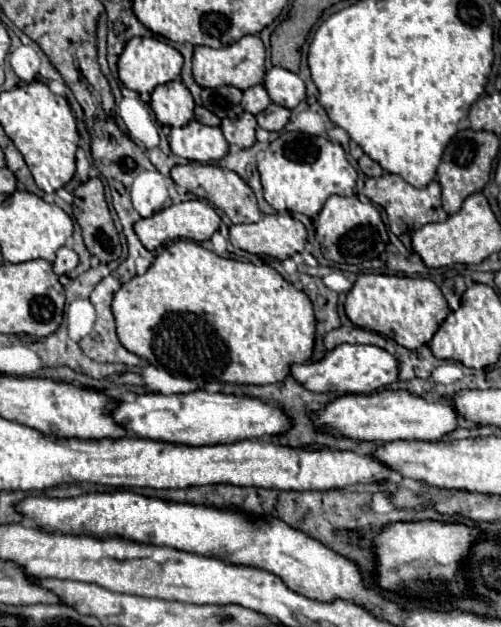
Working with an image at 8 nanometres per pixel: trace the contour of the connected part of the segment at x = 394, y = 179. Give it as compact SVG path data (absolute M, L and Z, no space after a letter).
M384 173L378 179L370 177L370 179L366 179L366 187L364 187L364 195L370 201L374 201L386 209L390 231L398 237L402 233L412 233L412 231L424 227L426 223L442 223L448 219L448 215L444 213L442 203L440 203L440 191L442 189L440 189L438 181L432 181L424 189L416 189L410 183L406 183L400 175L392 175L392 173Z

